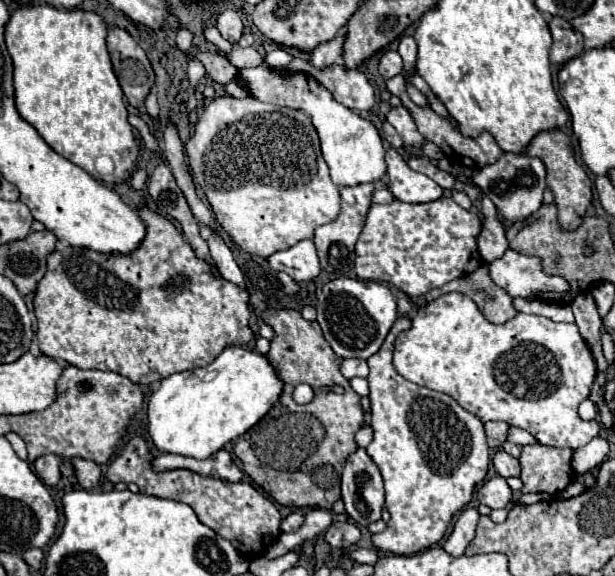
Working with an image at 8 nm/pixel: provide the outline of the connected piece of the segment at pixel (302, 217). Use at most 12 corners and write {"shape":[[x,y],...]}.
{"shape":[[214,97],[186,143],[268,259],[340,215],[308,115]]}

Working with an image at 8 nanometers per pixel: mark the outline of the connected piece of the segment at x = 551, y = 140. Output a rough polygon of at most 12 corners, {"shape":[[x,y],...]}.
{"shape":[[542,131],[524,155],[542,159],[558,225],[578,229],[592,181],[572,157],[568,135]]}

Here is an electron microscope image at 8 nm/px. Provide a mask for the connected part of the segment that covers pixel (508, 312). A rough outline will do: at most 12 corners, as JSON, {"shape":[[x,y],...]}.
{"shape":[[486,265],[426,293],[468,295],[492,323],[518,313],[512,297],[490,281]]}

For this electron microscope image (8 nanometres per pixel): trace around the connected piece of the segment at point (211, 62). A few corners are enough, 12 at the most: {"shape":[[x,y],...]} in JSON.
{"shape":[[198,51],[196,59],[216,83],[226,85],[238,69],[224,55]]}

